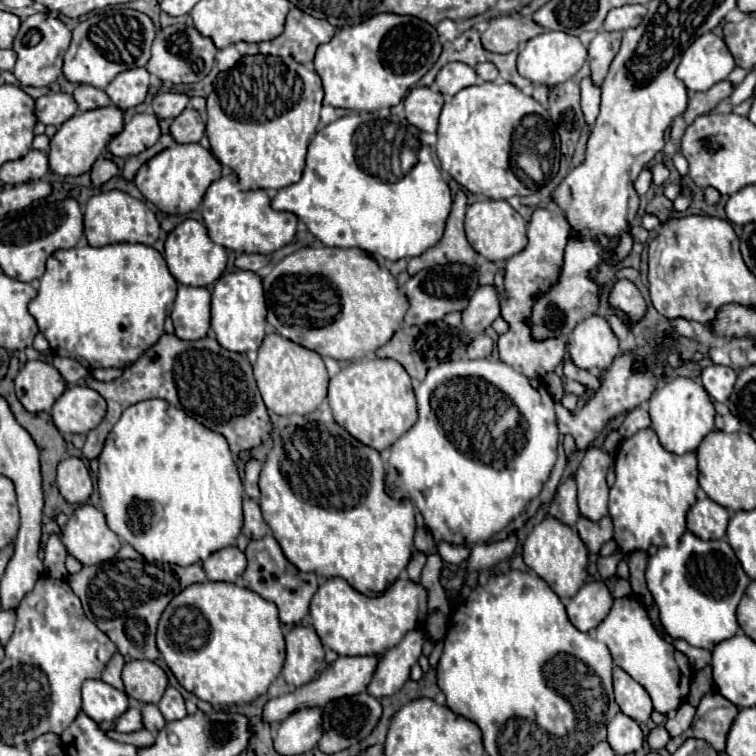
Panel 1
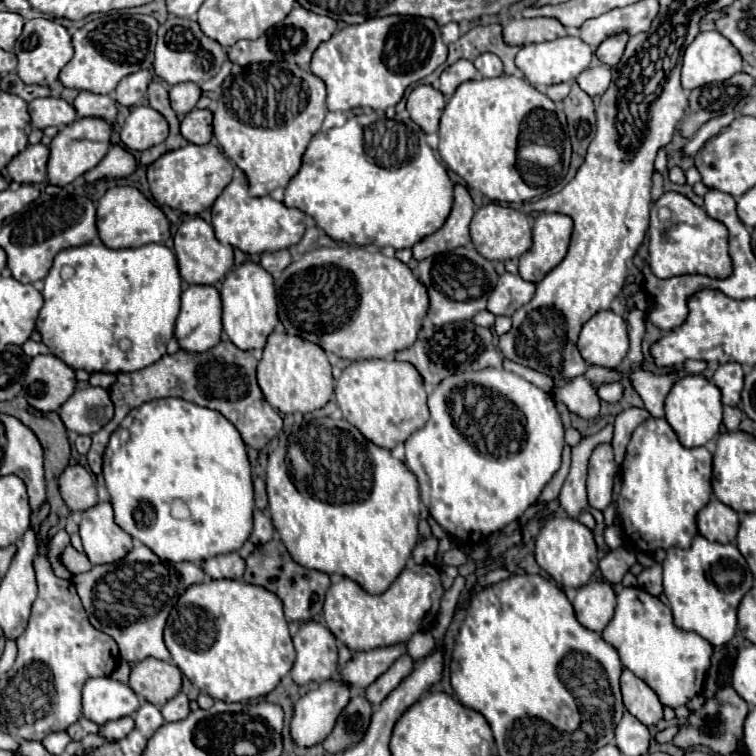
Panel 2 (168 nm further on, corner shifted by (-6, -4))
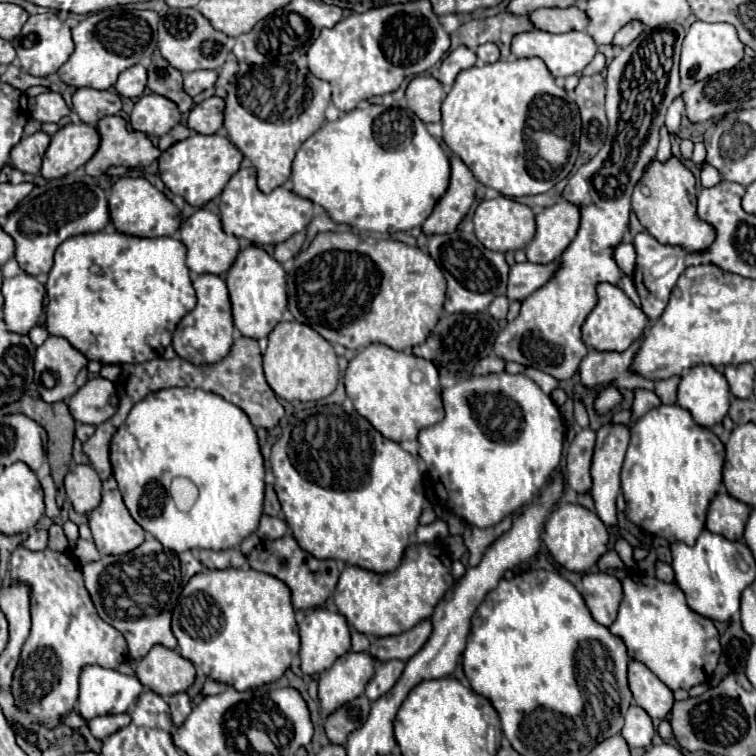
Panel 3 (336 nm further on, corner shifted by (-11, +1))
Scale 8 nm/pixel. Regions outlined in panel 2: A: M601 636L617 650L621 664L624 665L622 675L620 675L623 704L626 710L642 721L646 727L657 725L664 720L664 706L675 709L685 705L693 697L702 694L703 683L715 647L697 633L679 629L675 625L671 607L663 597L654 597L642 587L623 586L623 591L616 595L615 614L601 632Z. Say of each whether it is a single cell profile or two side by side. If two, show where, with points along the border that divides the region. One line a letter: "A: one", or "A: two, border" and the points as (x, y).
A: two, border (624, 668), (628, 668), (641, 678), (664, 705)

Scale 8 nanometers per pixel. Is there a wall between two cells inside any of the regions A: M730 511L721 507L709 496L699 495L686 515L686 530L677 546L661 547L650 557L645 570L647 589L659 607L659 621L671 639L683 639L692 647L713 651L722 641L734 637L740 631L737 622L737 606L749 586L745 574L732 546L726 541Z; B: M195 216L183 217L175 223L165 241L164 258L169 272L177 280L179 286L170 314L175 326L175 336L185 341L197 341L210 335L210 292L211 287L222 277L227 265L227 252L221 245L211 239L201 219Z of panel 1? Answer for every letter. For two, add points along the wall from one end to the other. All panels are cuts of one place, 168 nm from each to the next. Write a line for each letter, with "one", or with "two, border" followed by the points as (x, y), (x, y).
A: two, border (686, 530), (704, 539), (725, 538)
B: two, border (179, 285), (181, 283), (208, 288)

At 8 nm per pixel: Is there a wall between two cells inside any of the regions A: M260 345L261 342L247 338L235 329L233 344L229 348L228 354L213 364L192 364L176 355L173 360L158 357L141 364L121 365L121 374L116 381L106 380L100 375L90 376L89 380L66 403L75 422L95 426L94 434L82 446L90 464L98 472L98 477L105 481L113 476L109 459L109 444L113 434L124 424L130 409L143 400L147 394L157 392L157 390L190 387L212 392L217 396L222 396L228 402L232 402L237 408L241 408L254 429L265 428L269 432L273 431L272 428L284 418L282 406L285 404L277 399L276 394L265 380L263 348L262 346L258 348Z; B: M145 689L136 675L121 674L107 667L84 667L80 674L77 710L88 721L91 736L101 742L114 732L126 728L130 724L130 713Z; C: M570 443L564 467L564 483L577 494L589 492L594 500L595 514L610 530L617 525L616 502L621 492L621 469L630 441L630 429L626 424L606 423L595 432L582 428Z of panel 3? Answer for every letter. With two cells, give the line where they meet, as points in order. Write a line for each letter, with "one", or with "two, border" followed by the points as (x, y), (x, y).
A: two, border (113, 381), (118, 399), (117, 408), (110, 417), (95, 427)
B: two, border (129, 713), (96, 715), (88, 721)
C: two, border (595, 432), (589, 468), (591, 480), (589, 491)

